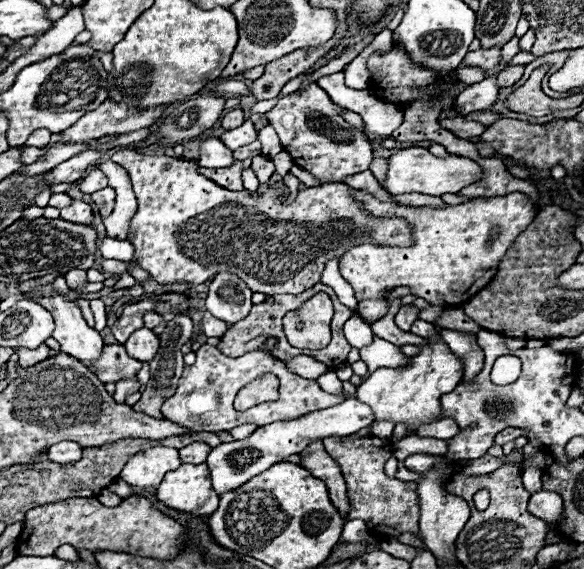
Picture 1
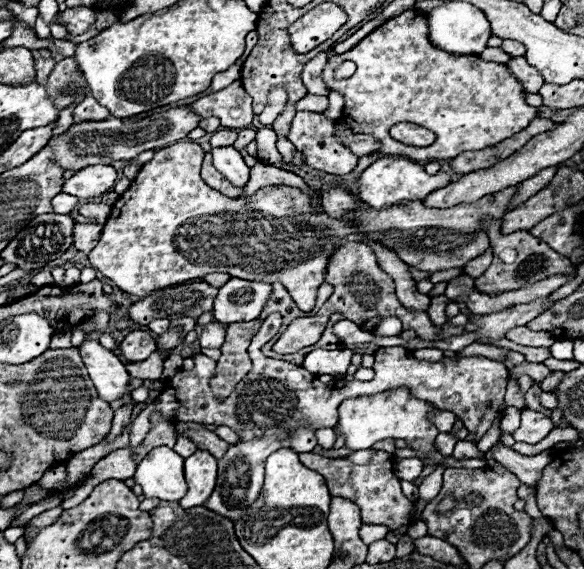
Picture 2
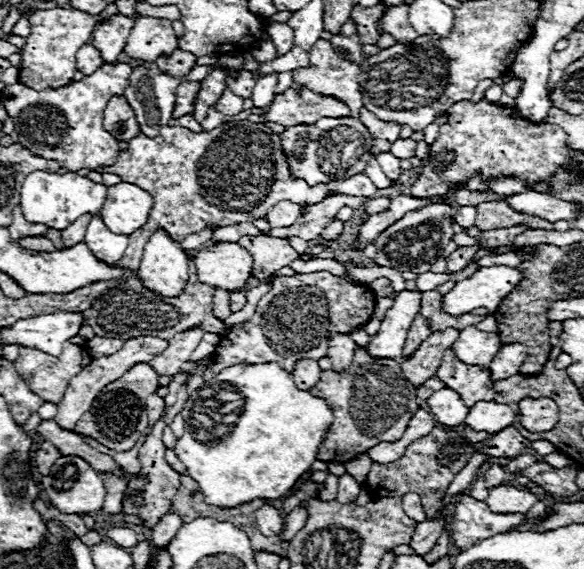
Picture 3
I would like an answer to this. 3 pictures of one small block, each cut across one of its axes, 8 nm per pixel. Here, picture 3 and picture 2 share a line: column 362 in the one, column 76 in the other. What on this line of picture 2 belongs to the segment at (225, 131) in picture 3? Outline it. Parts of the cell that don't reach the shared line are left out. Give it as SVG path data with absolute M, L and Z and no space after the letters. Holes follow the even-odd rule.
M104 164L86 166L64 182L62 192L72 194L76 198L96 198L112 190L116 180L118 180L118 174L112 166L104 166Z

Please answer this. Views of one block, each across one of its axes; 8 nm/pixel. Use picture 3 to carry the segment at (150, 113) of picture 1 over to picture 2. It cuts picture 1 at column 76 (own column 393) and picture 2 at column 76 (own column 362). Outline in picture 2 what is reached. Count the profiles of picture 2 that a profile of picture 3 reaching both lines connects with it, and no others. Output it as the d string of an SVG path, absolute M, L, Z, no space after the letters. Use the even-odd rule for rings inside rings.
M86 96L84 102L80 102L74 110L74 124L78 124L80 120L104 120L104 118L108 118L108 114L110 114L108 108L100 106L96 102L96 98Z

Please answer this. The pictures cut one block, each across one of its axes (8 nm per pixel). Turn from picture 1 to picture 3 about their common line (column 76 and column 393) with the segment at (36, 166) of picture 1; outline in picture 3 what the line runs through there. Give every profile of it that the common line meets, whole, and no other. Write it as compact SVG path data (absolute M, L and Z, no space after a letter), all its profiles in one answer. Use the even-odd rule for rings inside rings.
M398 138L396 144L392 144L392 154L398 158L412 158L416 150L416 142L412 138Z

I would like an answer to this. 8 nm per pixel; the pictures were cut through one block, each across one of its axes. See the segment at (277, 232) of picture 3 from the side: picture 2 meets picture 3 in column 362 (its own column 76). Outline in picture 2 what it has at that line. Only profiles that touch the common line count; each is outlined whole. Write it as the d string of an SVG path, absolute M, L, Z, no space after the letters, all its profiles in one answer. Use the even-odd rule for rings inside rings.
M62 192L52 200L52 208L58 214L70 214L76 206L78 206L78 198L68 196L68 194L62 194Z

